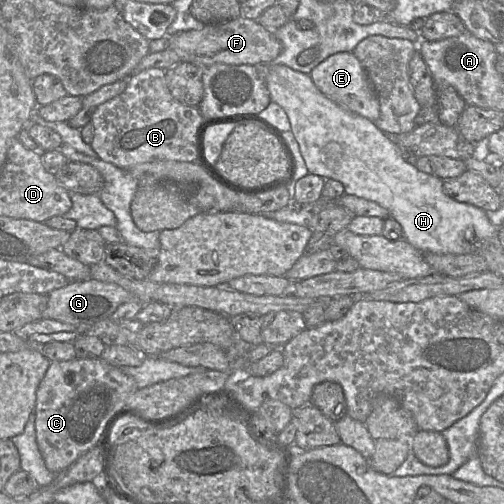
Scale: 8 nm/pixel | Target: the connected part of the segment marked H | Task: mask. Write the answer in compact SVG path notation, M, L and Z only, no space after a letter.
M266 64L263 76L272 102L283 108L288 116L291 132L299 144L308 172L339 181L344 193L373 201L385 208L389 217L396 220L403 232L403 239L422 253L473 254L483 244L493 244L497 232L484 210L458 202L443 191L443 180L434 174L419 171L407 163L399 146L380 131L374 122L353 114L326 97L313 83L310 76L282 64Z

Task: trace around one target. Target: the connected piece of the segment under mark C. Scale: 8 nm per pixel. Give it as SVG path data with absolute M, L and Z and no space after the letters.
M101 358L51 362L36 392L36 440L47 469L58 474L98 445L107 421L138 390L135 380Z

